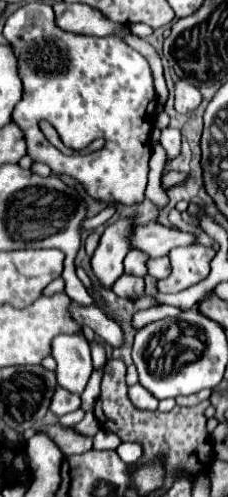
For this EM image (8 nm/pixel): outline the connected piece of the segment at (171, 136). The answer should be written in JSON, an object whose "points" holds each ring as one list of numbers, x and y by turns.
{"points":[[165,127,161,131,161,145,165,147,167,157,179,155,179,151,181,151,181,131,179,129,171,129,171,127]]}

